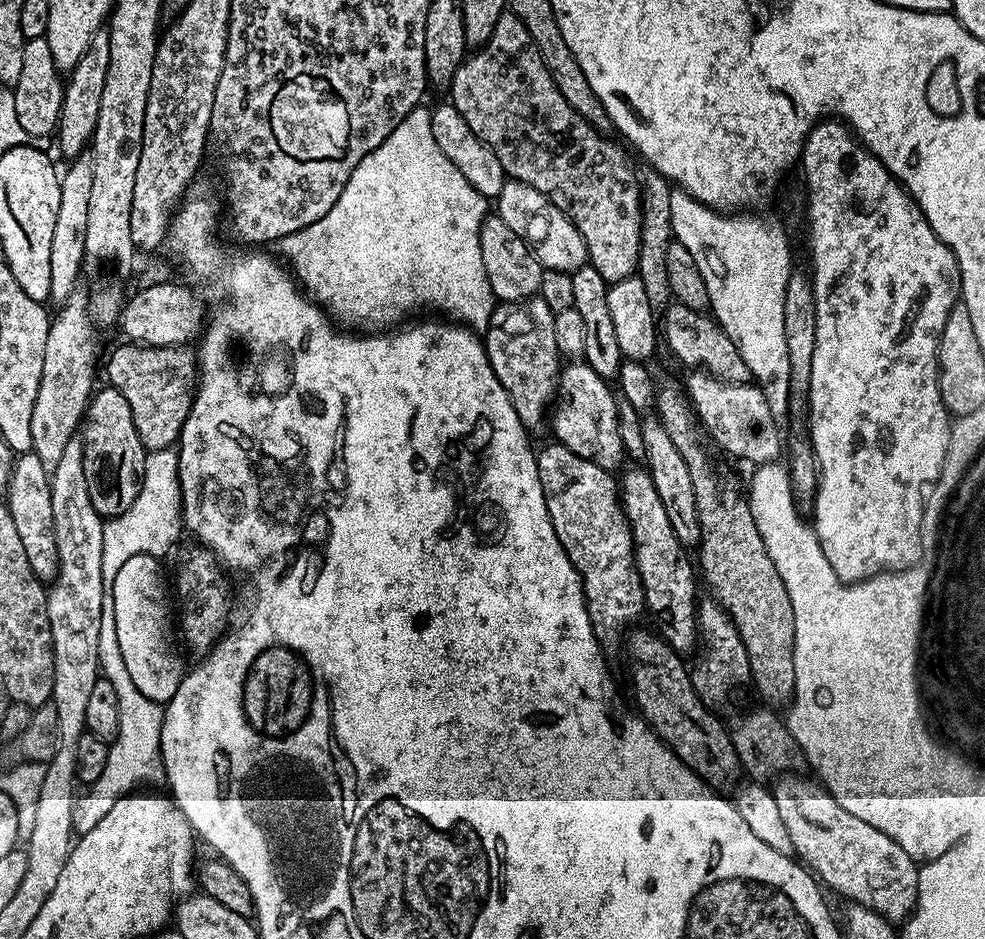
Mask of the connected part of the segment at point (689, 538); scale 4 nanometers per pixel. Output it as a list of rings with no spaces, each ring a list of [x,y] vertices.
[[[648,414],[641,419],[641,430],[642,443],[646,446],[646,458],[642,462],[654,482],[654,490],[658,490],[658,498],[662,498],[662,507],[670,518],[670,526],[674,528],[678,542],[685,546],[699,545],[700,527],[698,526],[698,508],[694,506],[694,482],[690,482],[690,470],[686,470],[686,462],[683,461],[682,454],[678,454],[678,449],[674,447],[670,434],[666,434],[666,426],[662,426],[662,422],[653,415]]]

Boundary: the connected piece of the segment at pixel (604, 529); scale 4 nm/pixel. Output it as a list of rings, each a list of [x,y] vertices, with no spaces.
[[[559,442],[551,443],[536,452],[538,478],[542,482],[542,494],[546,498],[546,510],[550,514],[554,534],[558,534],[558,542],[562,542],[562,550],[566,550],[576,573],[580,575],[584,587],[584,604],[588,607],[594,634],[601,645],[609,646],[616,639],[617,643],[625,629],[632,626],[627,624],[634,623],[646,612],[642,582],[638,578],[636,559],[632,553],[632,531],[624,517],[624,508],[620,505],[618,484],[613,473],[602,466],[594,466],[594,462],[586,462],[586,458],[578,458],[578,454]]]

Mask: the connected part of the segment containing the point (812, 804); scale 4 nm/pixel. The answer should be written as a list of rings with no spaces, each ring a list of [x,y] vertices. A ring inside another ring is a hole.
[[[785,774],[775,781],[772,788],[772,797],[774,802],[778,802],[782,823],[790,834],[793,853],[805,868],[815,873],[825,889],[833,888],[838,895],[845,896],[845,901],[862,904],[893,922],[907,921],[916,909],[918,898],[920,869],[917,861],[913,860],[910,854],[906,854],[906,850],[902,850],[902,846],[894,842],[894,838],[886,838],[886,834],[882,834],[882,830],[874,830],[870,822],[854,818],[850,810],[842,810],[842,806],[838,806],[827,788],[815,779],[812,780],[803,780],[800,774]]]

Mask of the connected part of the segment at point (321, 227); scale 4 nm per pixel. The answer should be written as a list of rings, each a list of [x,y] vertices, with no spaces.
[[[418,106],[384,139],[382,146],[366,154],[366,158],[362,158],[362,162],[354,166],[354,174],[350,174],[350,178],[344,184],[342,194],[338,194],[338,202],[334,202],[334,206],[330,206],[330,210],[326,210],[326,214],[322,214],[318,222],[278,241],[278,248],[286,259],[292,260],[293,266],[296,267],[295,275],[299,277],[302,284],[302,279],[304,279],[303,287],[310,293],[311,299],[315,300],[333,321],[341,320],[342,323],[349,324],[349,326],[344,325],[349,329],[388,330],[407,321],[409,319],[407,316],[415,308],[420,308],[425,304],[426,307],[433,308],[436,312],[445,312],[448,315],[445,317],[449,321],[459,322],[473,330],[484,330],[487,329],[494,307],[490,282],[486,278],[486,266],[482,266],[482,246],[480,245],[480,227],[489,215],[489,197],[478,194],[478,190],[474,190],[474,186],[466,182],[462,170],[458,170],[458,166],[454,166],[454,162],[450,162],[450,158],[446,158],[446,154],[438,150],[438,142],[434,142],[431,111],[427,107],[424,109],[424,106]]]

